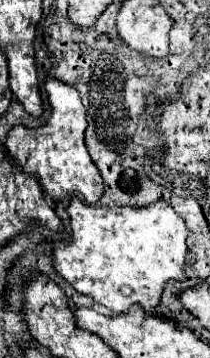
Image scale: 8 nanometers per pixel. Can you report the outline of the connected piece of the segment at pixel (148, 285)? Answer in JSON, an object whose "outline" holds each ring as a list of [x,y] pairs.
{"outline":[[[74,197],[68,215],[72,219],[72,237],[68,243],[54,243],[54,269],[78,293],[92,297],[114,315],[124,315],[134,305],[152,311],[160,305],[168,281],[186,279],[188,229],[166,201],[150,207],[96,207]]]}

